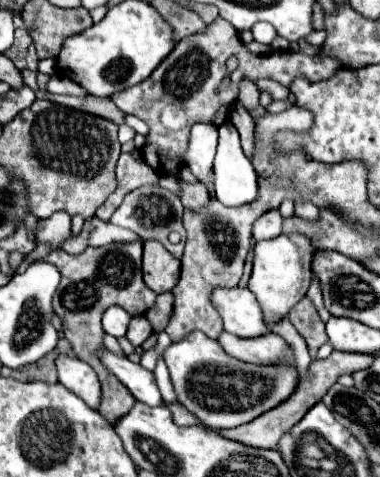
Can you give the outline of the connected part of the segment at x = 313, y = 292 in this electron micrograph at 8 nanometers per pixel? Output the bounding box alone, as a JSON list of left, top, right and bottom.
[306,275,331,323]

